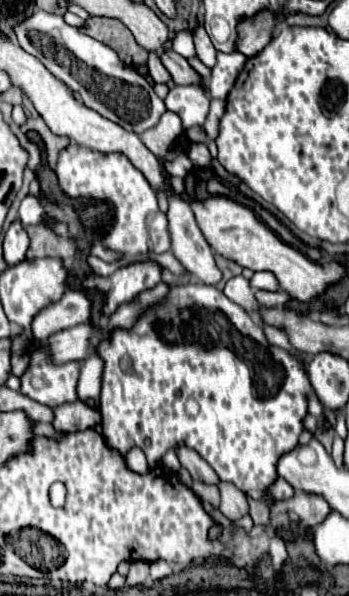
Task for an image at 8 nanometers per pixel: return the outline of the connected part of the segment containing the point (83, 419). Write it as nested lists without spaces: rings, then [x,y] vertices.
[[[84,401],[78,403],[64,403],[62,407],[54,407],[54,427],[66,433],[86,431],[94,429],[96,425],[102,425],[102,415],[98,409],[86,405]]]

